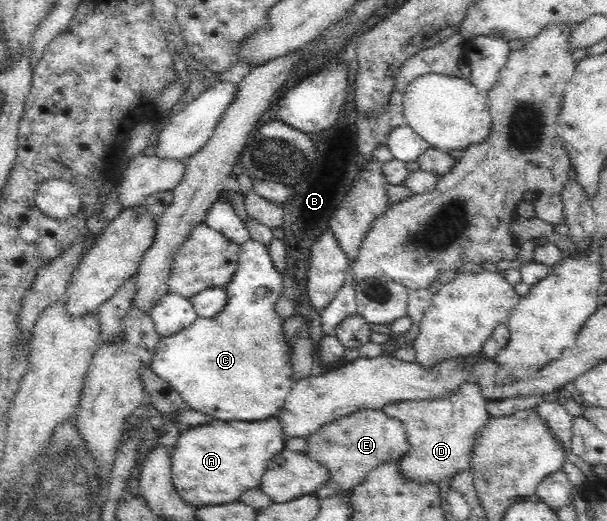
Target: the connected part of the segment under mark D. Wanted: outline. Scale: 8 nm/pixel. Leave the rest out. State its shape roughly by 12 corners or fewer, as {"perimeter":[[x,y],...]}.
{"perimeter":[[479,382],[393,402],[411,452],[404,476],[439,484],[467,471],[490,414]]}

